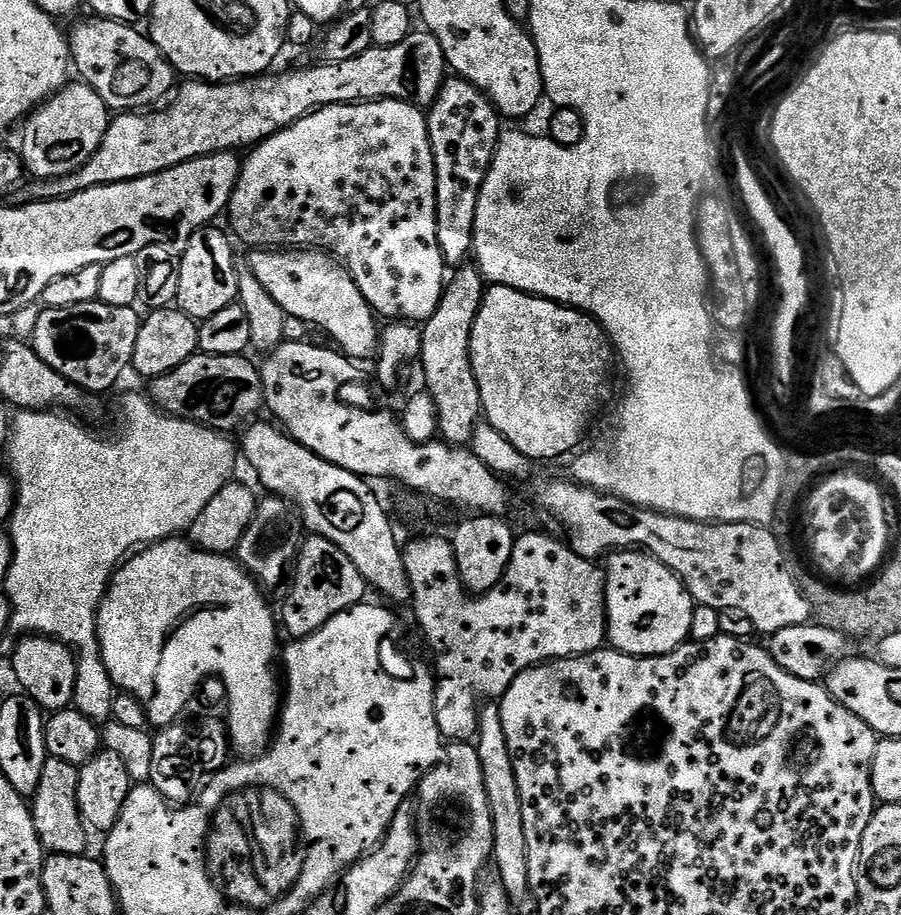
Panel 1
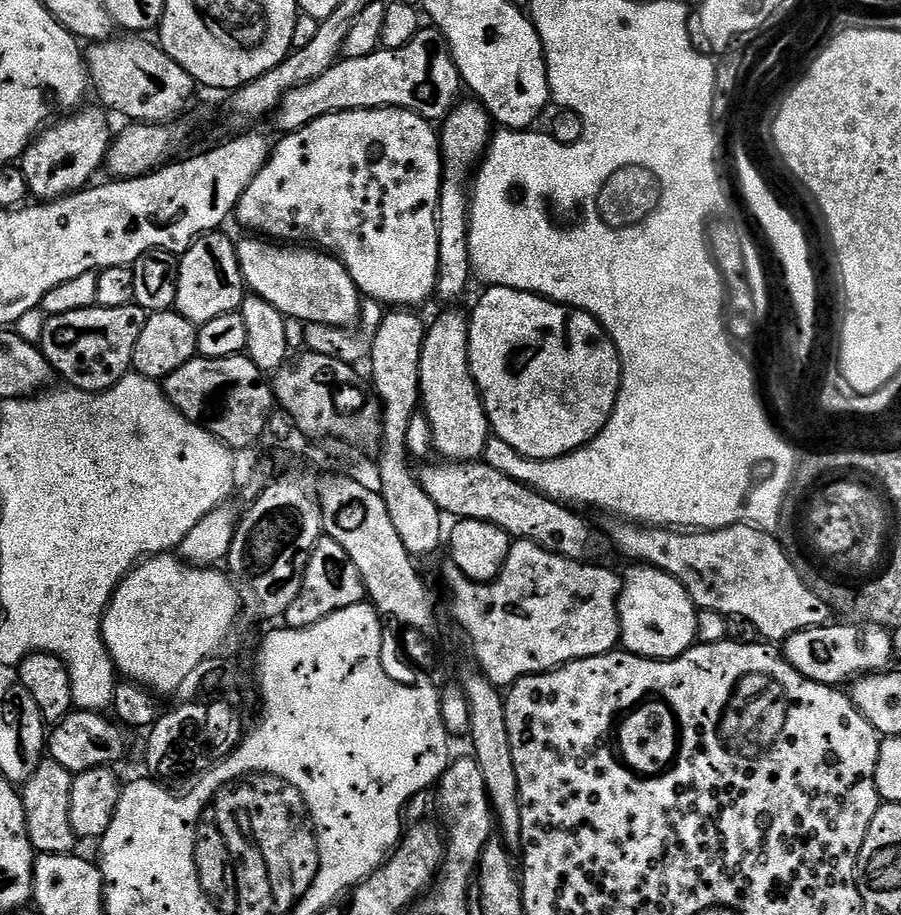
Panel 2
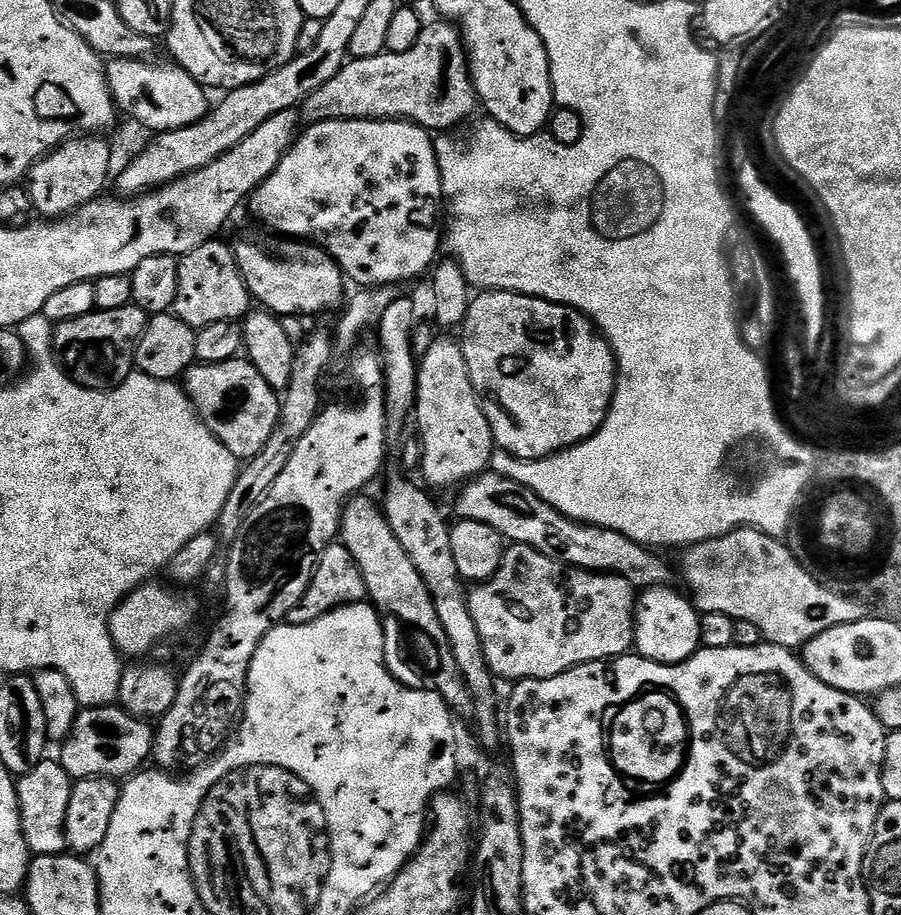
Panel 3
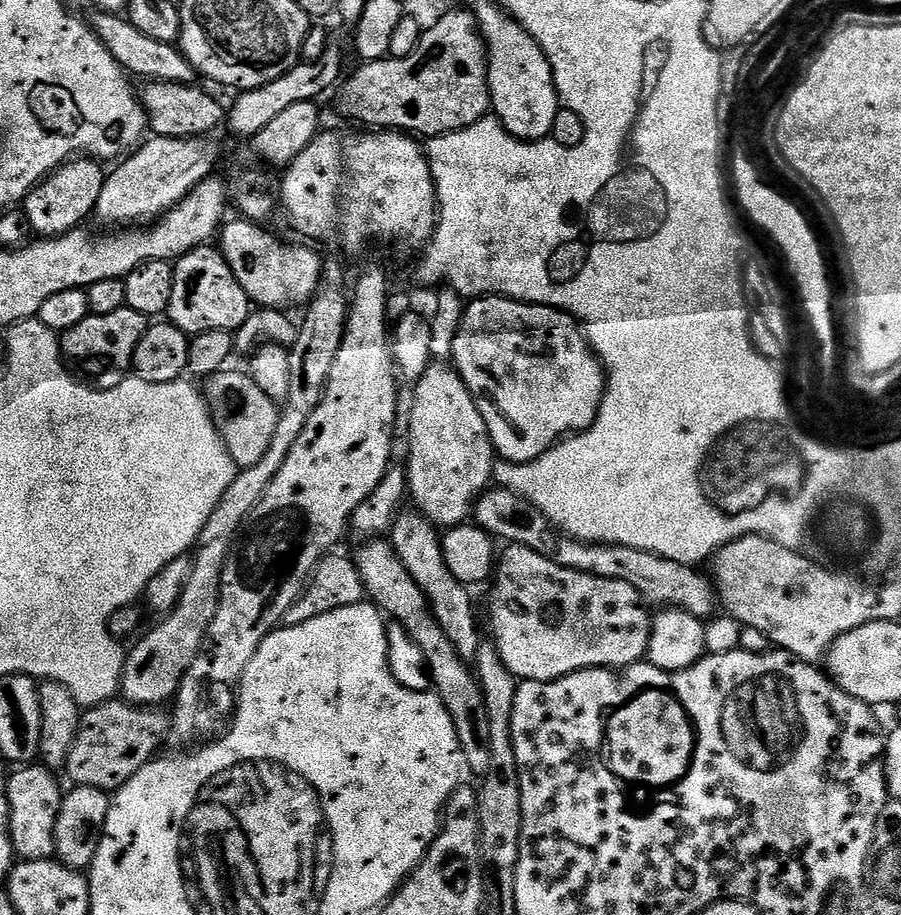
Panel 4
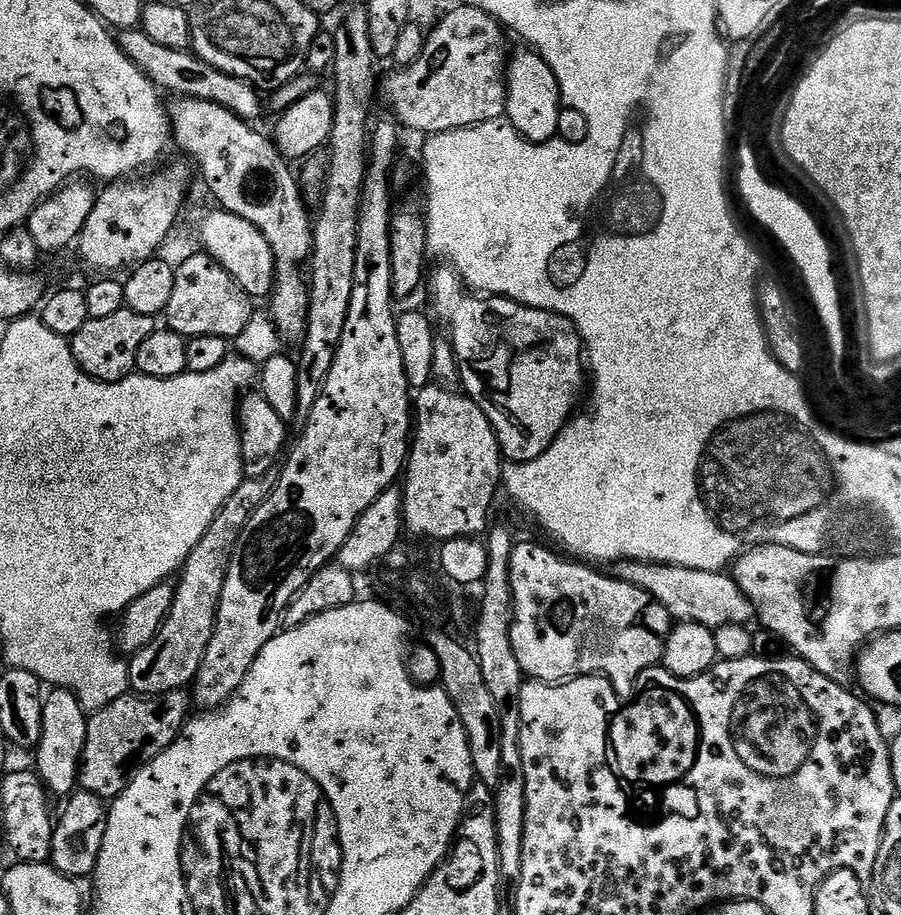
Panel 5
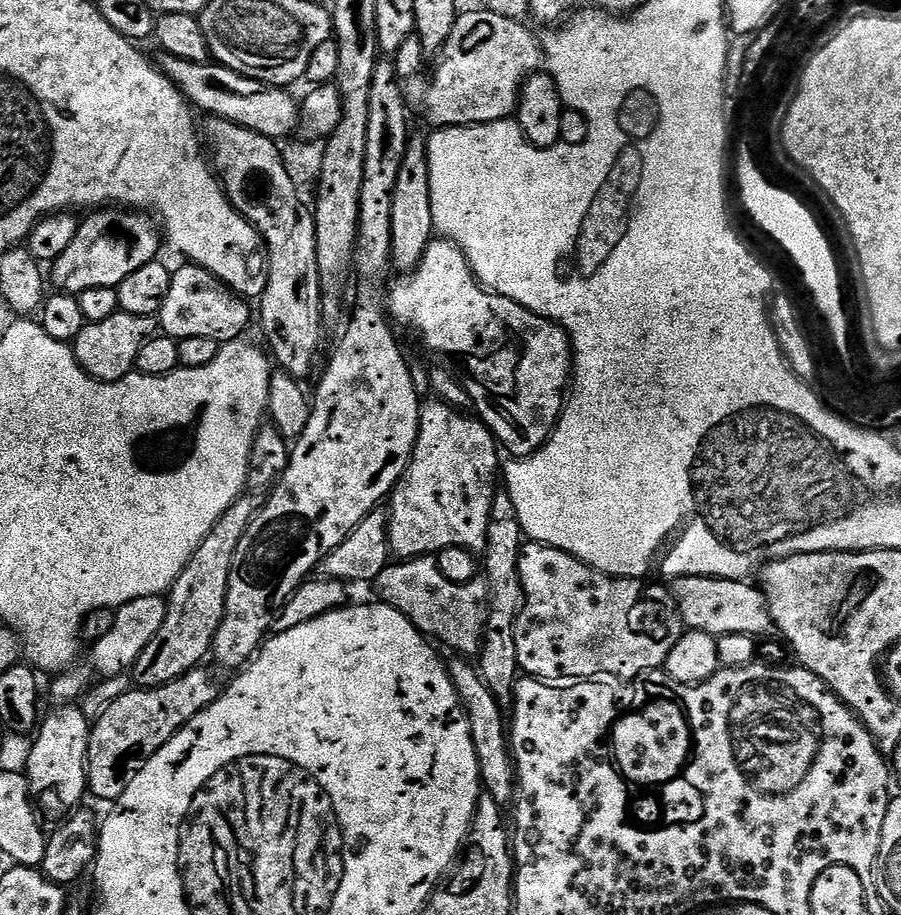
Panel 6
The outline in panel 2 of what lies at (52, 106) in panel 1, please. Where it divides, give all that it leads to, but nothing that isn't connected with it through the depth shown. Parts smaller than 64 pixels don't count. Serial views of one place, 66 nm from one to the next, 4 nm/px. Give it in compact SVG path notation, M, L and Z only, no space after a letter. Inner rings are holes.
M85 107L83 110L61 119L64 120L61 124L53 123L47 130L41 131L36 139L29 144L28 151L24 153L19 161L18 167L24 172L24 177L28 183L28 191L33 197L36 196L37 201L63 200L64 197L71 196L73 192L83 190L93 183L92 175L99 168L103 169L105 167L108 150L112 147L114 132L108 129L107 118L109 119L109 117L99 107L96 107L97 109L87 108Z

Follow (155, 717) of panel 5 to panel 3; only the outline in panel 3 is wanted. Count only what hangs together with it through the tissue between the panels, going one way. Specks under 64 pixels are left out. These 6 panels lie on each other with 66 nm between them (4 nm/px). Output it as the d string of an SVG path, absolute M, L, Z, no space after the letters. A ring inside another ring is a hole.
M119 706L85 708L78 713L70 734L59 745L58 759L73 781L106 778L120 782L137 775L147 765L144 763L149 763L153 739L154 728L149 721L140 720Z

